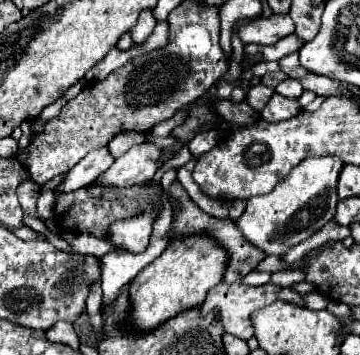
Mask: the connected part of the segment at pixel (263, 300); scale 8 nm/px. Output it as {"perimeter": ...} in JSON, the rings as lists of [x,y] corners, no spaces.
{"perimeter":[[[219,283],[215,285],[213,289],[209,289],[207,293],[207,299],[201,303],[199,307],[199,313],[205,317],[213,311],[219,313],[219,319],[215,323],[221,323],[225,333],[231,333],[239,339],[249,339],[253,337],[253,325],[249,321],[249,315],[255,311],[255,309],[261,309],[261,307],[267,307],[275,301],[291,301],[291,303],[297,303],[297,305],[303,305],[299,293],[295,293],[293,289],[283,289],[283,287],[275,287],[275,285],[259,285],[259,287],[251,287],[251,285],[245,285],[245,283]]]}

